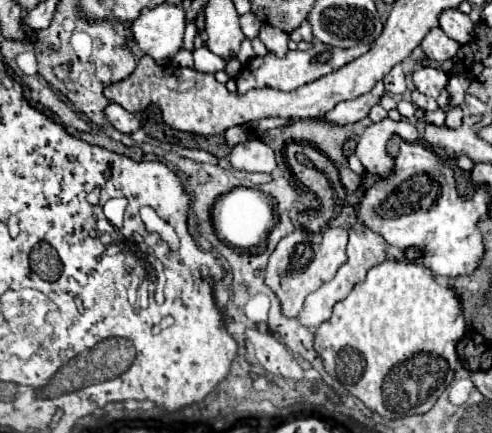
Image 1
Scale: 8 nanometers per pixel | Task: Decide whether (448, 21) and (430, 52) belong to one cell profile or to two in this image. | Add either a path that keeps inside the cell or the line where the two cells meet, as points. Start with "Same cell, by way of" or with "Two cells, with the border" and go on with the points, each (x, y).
Two cells, with the border (438, 25), (439, 28), (441, 28), (441, 30), (443, 30), (443, 32), (447, 34), (447, 36), (453, 38), (455, 42), (459, 42), (460, 45)

